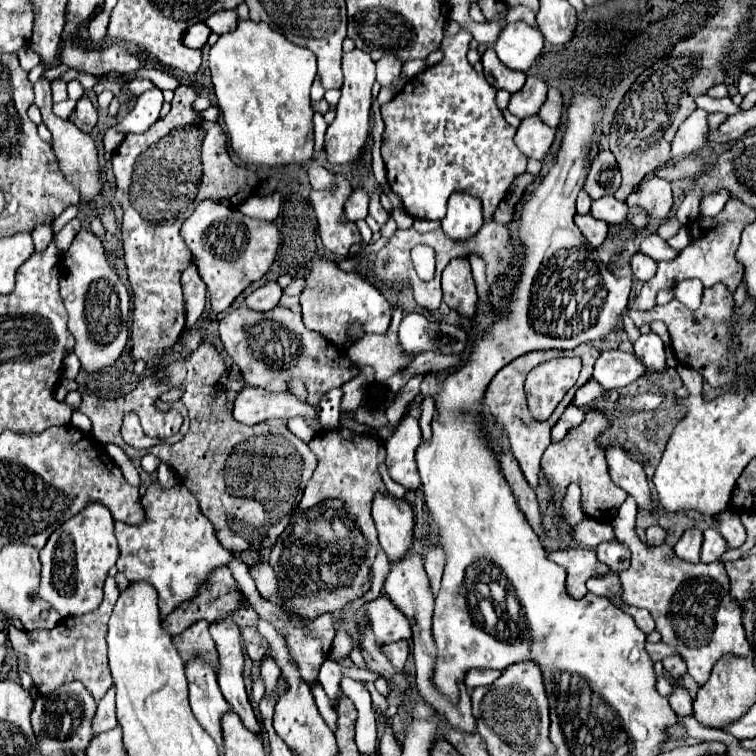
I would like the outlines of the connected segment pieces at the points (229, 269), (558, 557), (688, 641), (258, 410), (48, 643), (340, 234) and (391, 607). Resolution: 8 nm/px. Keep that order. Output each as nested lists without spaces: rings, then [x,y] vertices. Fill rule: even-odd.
[[[211,200],[197,206],[189,220],[185,220],[181,234],[195,256],[203,282],[207,284],[211,312],[215,314],[225,312],[251,282],[261,280],[269,272],[281,246],[281,232],[275,222],[253,220],[237,212],[237,208],[213,204]]]
[[[569,548],[569,550],[557,550],[549,554],[549,560],[565,566],[567,570],[567,592],[573,598],[583,598],[587,594],[585,582],[593,576],[601,578],[609,572],[605,564],[601,564],[593,550],[589,548]]]
[[[631,496],[621,504],[619,514],[613,520],[615,536],[631,550],[631,568],[621,572],[623,600],[631,606],[645,608],[657,624],[661,642],[669,644],[687,664],[689,674],[699,686],[709,678],[713,664],[723,654],[749,656],[751,648],[741,622],[743,608],[731,598],[729,576],[721,562],[711,564],[689,564],[675,556],[673,548],[667,544],[647,546],[635,534],[635,514],[637,504]]]
[[[245,386],[237,394],[237,408],[233,416],[241,424],[259,424],[269,418],[291,418],[291,416],[305,416],[311,428],[319,430],[315,424],[315,410],[313,406],[299,402],[295,396],[287,392],[265,392],[263,388]]]
[[[107,576],[105,580],[105,598],[97,610],[85,616],[77,618],[63,618],[61,624],[57,624],[53,630],[17,630],[9,620],[5,622],[9,642],[15,650],[17,656],[27,656],[29,660],[29,672],[33,676],[35,688],[39,694],[49,694],[57,690],[61,684],[69,684],[73,680],[81,680],[85,688],[89,688],[91,696],[99,702],[107,688],[113,684],[109,666],[107,666],[107,644],[105,644],[105,634],[107,634],[107,620],[113,612],[113,606],[117,602],[119,588],[113,576]]]
[[[337,174],[337,190],[333,194],[311,190],[311,204],[317,214],[323,246],[329,252],[343,258],[349,254],[351,244],[361,242],[361,234],[357,226],[345,220],[343,216],[345,198],[349,198],[351,192],[353,192],[353,186],[341,174]]]
[[[379,596],[379,598],[363,604],[355,612],[355,618],[359,618],[363,608],[369,614],[369,620],[371,620],[371,626],[373,626],[373,632],[375,632],[379,644],[413,638],[411,620],[387,596]]]

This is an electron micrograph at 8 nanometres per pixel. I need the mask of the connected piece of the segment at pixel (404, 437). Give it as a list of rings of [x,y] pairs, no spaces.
[[[411,406],[395,432],[385,440],[387,446],[387,468],[389,476],[405,488],[419,488],[415,450],[421,444],[421,428],[419,428],[419,406]]]

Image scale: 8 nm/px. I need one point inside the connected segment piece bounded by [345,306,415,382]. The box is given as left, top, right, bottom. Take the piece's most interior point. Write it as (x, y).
(382, 351)

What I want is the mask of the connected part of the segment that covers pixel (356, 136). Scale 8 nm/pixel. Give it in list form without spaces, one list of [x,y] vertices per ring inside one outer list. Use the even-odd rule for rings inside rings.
[[[355,48],[343,54],[343,74],[345,74],[345,82],[337,104],[337,116],[327,126],[325,132],[325,154],[331,164],[347,164],[357,160],[365,146],[369,134],[369,118],[371,118],[371,86],[375,82],[375,62],[367,52]]]

